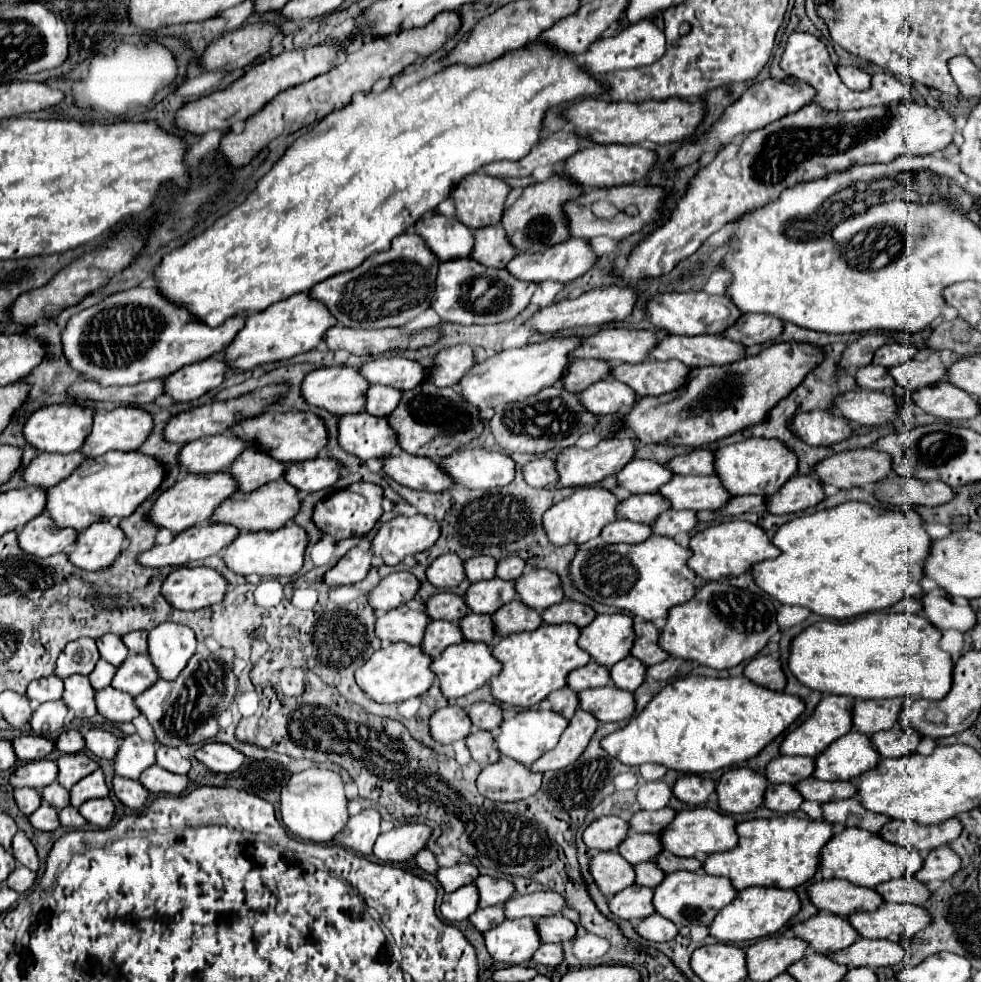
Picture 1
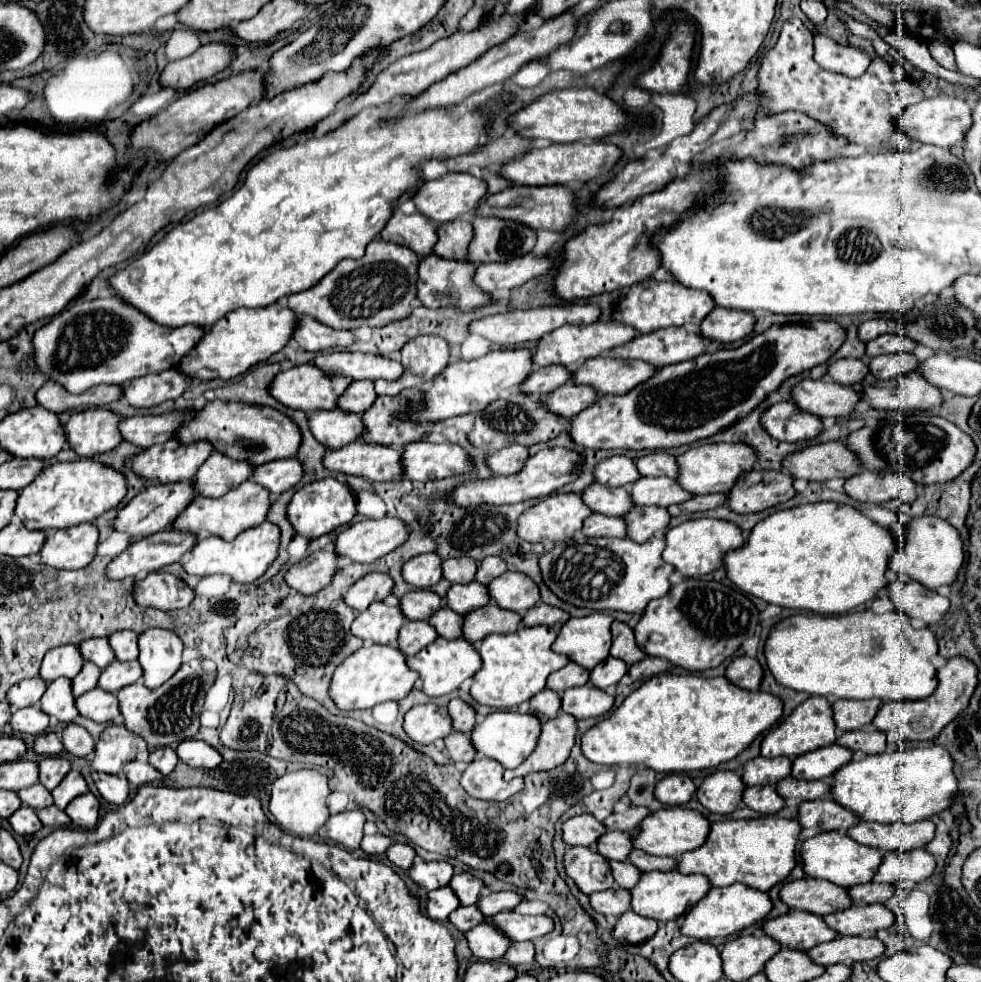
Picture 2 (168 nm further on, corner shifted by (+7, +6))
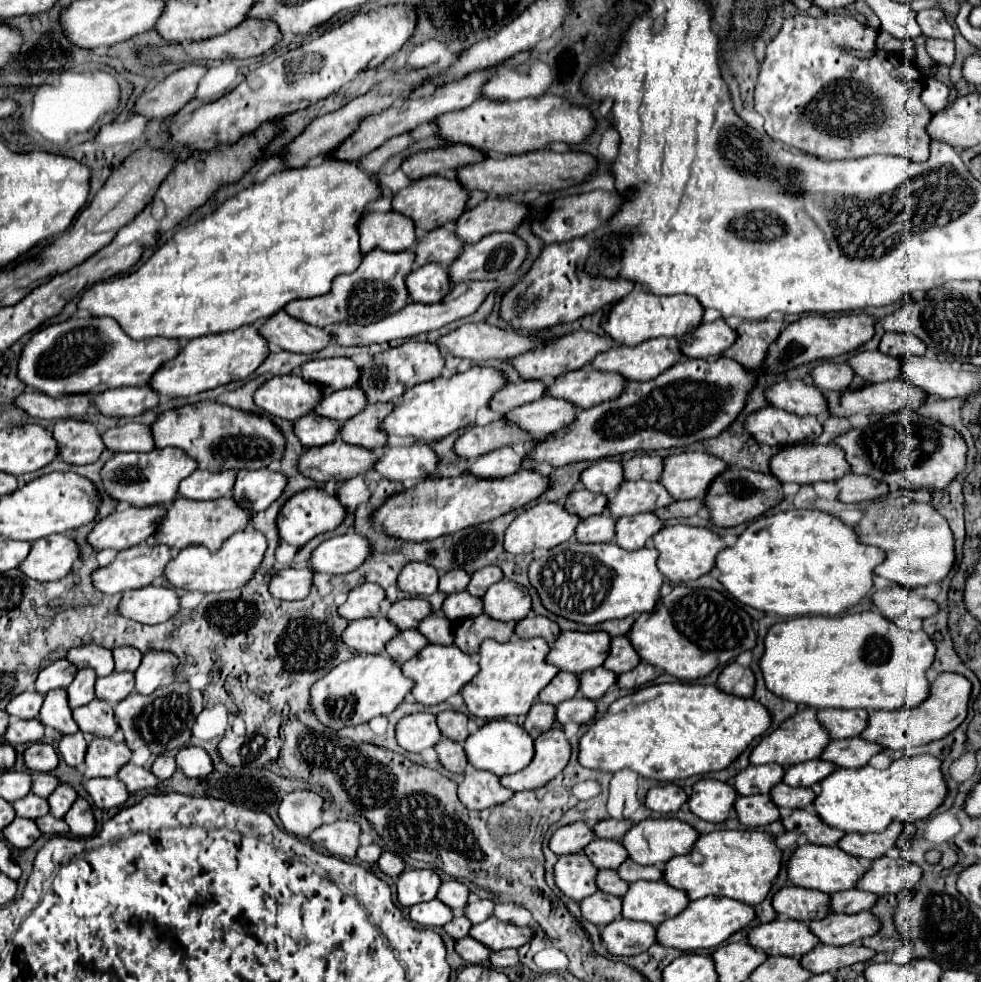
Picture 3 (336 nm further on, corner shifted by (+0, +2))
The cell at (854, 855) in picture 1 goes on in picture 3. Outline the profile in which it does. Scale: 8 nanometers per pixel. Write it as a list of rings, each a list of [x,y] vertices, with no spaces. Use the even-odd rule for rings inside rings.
[[[818,844],[798,846],[796,852],[792,854],[792,858],[788,860],[788,878],[794,886],[814,888],[814,890],[820,890],[820,892],[826,892],[826,894],[856,888],[858,880],[866,872],[868,872],[868,868],[864,868],[860,864],[858,856],[852,856],[838,846],[818,846]]]

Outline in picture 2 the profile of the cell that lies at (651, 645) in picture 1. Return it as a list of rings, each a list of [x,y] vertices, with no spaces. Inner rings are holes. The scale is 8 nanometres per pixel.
[[[613,622],[611,624],[611,634],[613,634],[613,646],[611,646],[611,656],[623,660],[625,664],[635,664],[645,658],[645,652],[637,648],[633,630],[623,624],[623,622]]]

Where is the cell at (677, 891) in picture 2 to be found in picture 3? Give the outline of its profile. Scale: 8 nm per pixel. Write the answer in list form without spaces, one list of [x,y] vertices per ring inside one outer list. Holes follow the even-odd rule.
[[[664,880],[658,882],[634,882],[628,894],[622,898],[622,916],[628,920],[642,920],[658,926],[678,916],[690,904],[688,892],[668,886]]]

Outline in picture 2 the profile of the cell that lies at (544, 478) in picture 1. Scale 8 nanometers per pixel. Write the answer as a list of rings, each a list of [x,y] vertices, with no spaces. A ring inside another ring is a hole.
[[[511,444],[507,448],[501,448],[497,452],[489,452],[487,456],[487,466],[493,474],[515,474],[519,472],[519,468],[523,468],[525,460],[529,458],[529,452],[525,446],[519,444]]]

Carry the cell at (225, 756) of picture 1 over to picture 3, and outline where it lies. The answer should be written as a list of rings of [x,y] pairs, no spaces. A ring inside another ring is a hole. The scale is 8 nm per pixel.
[[[196,746],[180,748],[176,754],[176,764],[190,778],[208,776],[214,770],[214,764],[212,764],[212,758],[208,756],[208,752],[204,748],[196,748]]]

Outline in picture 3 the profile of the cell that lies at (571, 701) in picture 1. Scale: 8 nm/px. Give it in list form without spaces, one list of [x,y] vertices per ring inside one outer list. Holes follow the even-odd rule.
[[[536,702],[524,722],[524,728],[530,732],[532,728],[538,728],[542,732],[550,730],[556,722],[556,708],[552,704],[544,704],[544,702]]]

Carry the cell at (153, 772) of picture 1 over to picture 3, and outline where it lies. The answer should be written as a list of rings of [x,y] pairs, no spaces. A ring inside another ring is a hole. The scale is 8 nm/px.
[[[126,764],[120,772],[118,778],[126,784],[128,792],[136,792],[136,790],[144,790],[144,788],[154,788],[158,784],[158,778],[146,770],[144,766],[134,766],[134,764]]]

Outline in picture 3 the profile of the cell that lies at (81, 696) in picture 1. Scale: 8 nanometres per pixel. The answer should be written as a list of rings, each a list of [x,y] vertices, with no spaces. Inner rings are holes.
[[[52,690],[46,694],[42,710],[40,710],[40,722],[44,726],[52,726],[60,730],[62,734],[74,734],[78,732],[78,724],[72,718],[72,708],[68,704],[66,690]]]

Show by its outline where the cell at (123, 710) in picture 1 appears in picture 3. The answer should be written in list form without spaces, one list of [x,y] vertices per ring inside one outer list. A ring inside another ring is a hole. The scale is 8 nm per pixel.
[[[92,700],[86,706],[74,710],[74,720],[82,732],[94,732],[98,736],[112,736],[118,730],[118,722],[112,706],[106,700]]]

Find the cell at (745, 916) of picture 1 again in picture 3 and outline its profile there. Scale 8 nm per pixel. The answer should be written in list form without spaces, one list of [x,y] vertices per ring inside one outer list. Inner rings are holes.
[[[706,896],[700,900],[694,900],[686,912],[680,912],[678,916],[666,920],[656,930],[656,942],[680,948],[680,950],[702,950],[702,948],[714,948],[728,940],[734,932],[742,930],[756,918],[756,910],[750,904],[726,898],[726,896]]]

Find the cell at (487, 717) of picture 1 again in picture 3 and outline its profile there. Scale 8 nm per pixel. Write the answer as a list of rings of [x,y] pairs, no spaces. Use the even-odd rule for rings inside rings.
[[[446,710],[440,712],[438,716],[438,728],[442,730],[442,734],[454,742],[464,744],[464,740],[468,738],[468,716],[464,712],[454,712],[454,710]]]

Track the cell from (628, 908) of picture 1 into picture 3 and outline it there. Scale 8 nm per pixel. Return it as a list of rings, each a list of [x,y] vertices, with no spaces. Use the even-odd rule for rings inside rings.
[[[596,892],[580,902],[582,916],[598,926],[606,926],[622,916],[622,898],[606,892]]]

